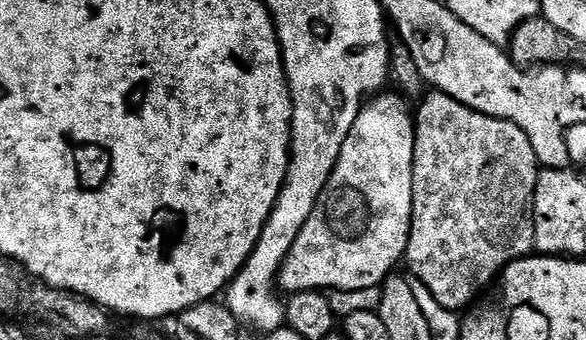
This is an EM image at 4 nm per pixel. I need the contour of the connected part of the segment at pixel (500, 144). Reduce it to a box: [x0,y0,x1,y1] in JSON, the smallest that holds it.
[405,90,537,309]

